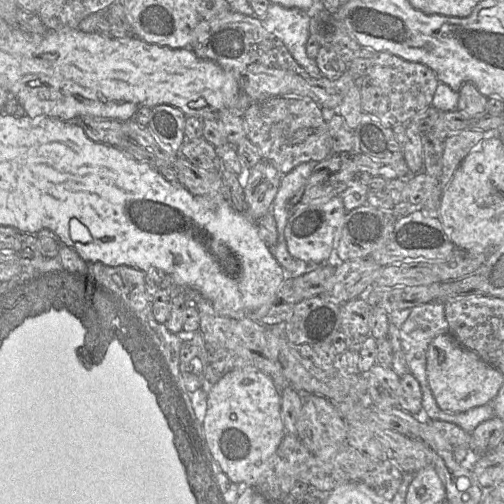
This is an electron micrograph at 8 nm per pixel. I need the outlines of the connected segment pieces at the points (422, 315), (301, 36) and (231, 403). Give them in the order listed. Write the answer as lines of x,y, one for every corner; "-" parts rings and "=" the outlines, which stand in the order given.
431,301
413,307
409,317
400,327
402,350
413,376
418,380
422,391
422,414
425,419
435,418
437,407
427,378
427,351
430,342
438,335
449,332
449,325
445,317
444,303
=
270,3
262,25
282,41
293,59
313,78
323,77
315,59
306,53
309,39
309,15
298,8
=
256,367
236,368
224,375
210,390
203,427
207,446
222,471
237,485
254,486
256,469
274,454
286,434
281,417
281,391
268,375

